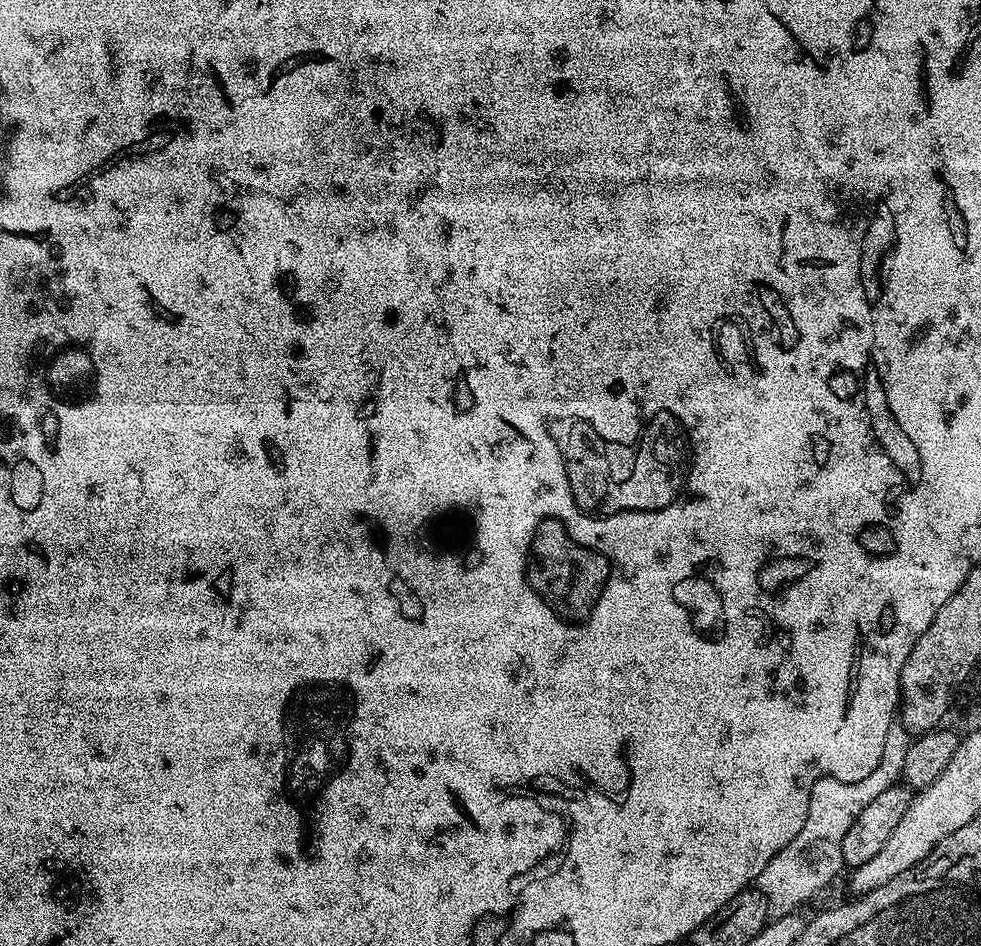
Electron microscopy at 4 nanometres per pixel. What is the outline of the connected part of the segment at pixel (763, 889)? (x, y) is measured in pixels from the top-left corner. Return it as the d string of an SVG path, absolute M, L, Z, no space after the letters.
M893 726L886 734L882 762L878 762L878 766L874 766L874 771L867 778L862 778L858 782L842 782L835 780L832 776L823 776L821 780L815 780L810 794L810 810L806 814L806 822L802 822L802 830L798 830L798 834L794 834L794 842L790 842L785 848L778 850L778 854L774 854L774 858L770 858L766 870L762 870L762 874L755 882L755 887L767 898L768 907L773 917L787 916L800 910L807 900L818 895L839 874L840 868L845 867L840 843L842 838L846 838L846 830L850 830L854 818L858 814L862 814L862 810L866 810L866 806L870 806L870 802L874 802L874 798L878 798L878 794L882 794L882 790L893 787L901 779L909 743L910 734L906 729L902 726Z

